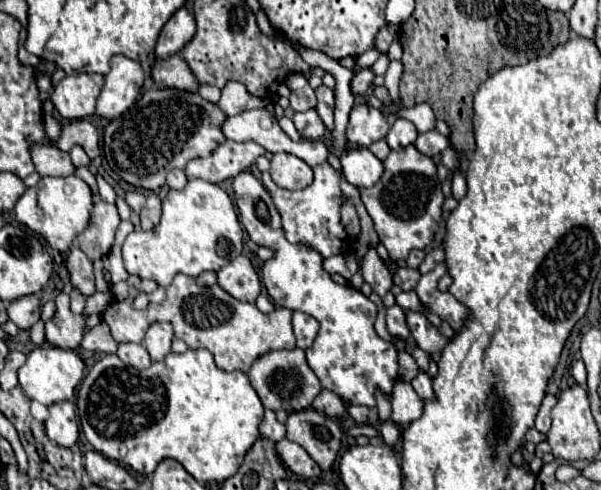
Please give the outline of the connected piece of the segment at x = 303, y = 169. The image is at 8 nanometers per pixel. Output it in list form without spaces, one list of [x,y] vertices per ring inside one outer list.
[[[275,153],[271,157],[269,173],[283,189],[301,189],[313,181],[311,167],[291,153]]]

